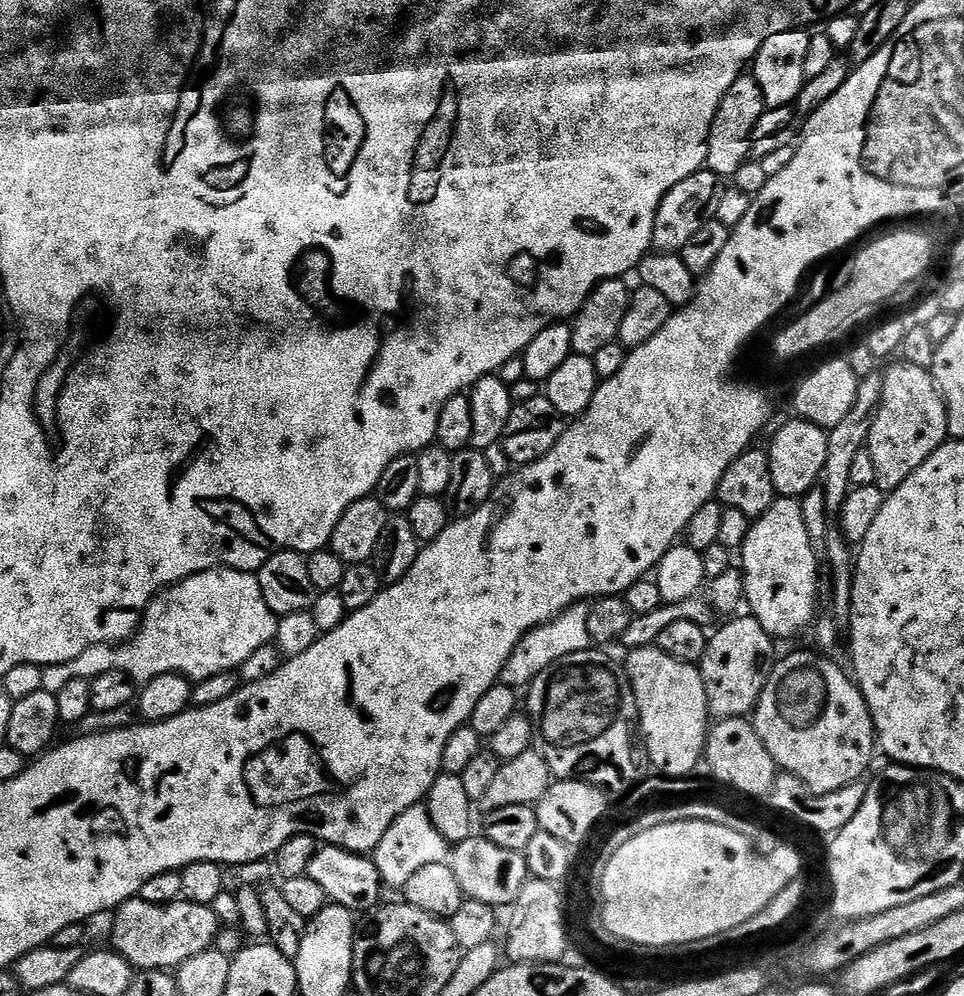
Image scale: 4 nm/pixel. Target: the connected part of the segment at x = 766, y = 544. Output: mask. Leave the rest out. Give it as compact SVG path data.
M778 498L766 510L766 514L755 517L742 547L744 564L744 599L747 611L760 623L762 630L772 637L773 641L792 640L799 632L813 627L817 619L816 595L820 592L820 568L816 565L817 549L812 543L810 534L806 534L806 522L802 519L802 506L796 498Z

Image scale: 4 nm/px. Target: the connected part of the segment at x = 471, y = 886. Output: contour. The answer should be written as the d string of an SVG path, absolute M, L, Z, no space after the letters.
M473 834L455 845L450 852L450 863L454 878L458 878L458 886L462 886L465 897L486 902L497 910L503 910L504 907L507 909L515 904L518 894L522 894L530 879L524 853L502 850L502 846L494 846L494 842L490 842L483 834Z

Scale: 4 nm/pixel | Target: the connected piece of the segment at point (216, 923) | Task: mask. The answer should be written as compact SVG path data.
M133 898L115 909L111 947L121 952L136 970L175 970L190 958L209 951L222 929L219 918L207 904L191 904L176 898L173 904L151 904Z

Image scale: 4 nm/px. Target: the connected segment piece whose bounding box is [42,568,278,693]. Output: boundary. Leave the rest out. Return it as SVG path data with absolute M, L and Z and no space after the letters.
M211 568L180 584L165 588L148 603L136 635L115 646L99 644L65 664L44 668L42 689L58 693L73 682L91 682L107 672L121 672L137 685L149 684L162 674L176 672L187 680L209 680L240 665L262 646L276 639L278 618L262 598L262 586L251 572Z

